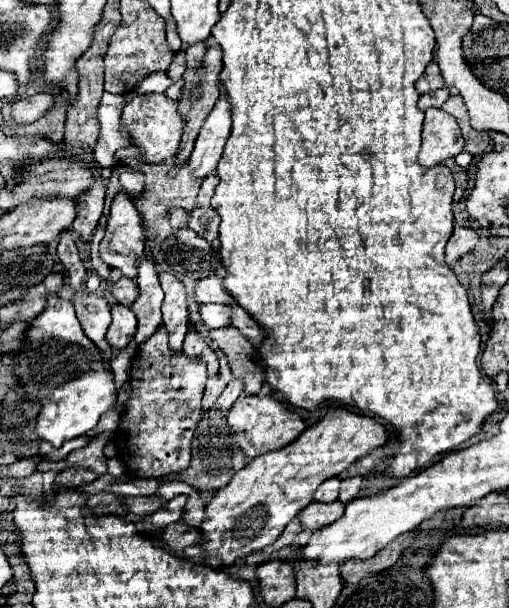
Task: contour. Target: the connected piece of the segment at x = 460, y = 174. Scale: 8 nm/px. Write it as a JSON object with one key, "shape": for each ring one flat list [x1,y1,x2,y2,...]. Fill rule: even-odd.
{"shape":[[448,158,444,164,448,164,448,166,450,166,450,170,454,172,454,180,456,180,454,200,458,202,458,200,464,196,464,192,466,192,466,186,468,186,468,180,470,180,470,172,468,172,468,170,464,170,464,168,460,168,460,166,456,166,454,158]]}

